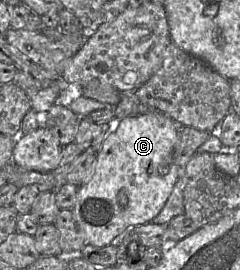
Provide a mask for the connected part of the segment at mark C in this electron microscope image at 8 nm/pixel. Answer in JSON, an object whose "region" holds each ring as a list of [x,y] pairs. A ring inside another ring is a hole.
{"region":[[[153,110],[144,114],[122,119],[115,132],[108,133],[96,154],[96,162],[91,176],[77,190],[72,208],[75,222],[83,234],[86,243],[103,247],[130,226],[152,222],[161,212],[178,180],[178,168],[175,164],[175,145],[179,125],[164,113]],[[125,192],[128,202],[122,207],[118,196]]]}

